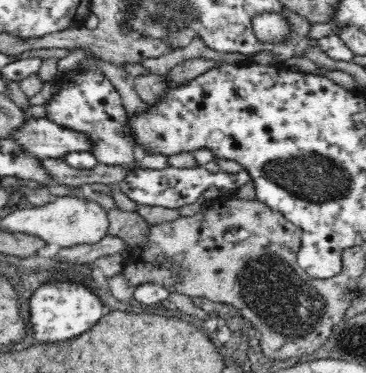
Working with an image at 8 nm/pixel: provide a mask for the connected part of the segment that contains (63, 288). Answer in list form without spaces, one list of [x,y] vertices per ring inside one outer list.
[[[49,282],[42,284],[29,301],[30,321],[37,343],[58,343],[86,333],[106,313],[106,307],[90,287],[77,282]]]

